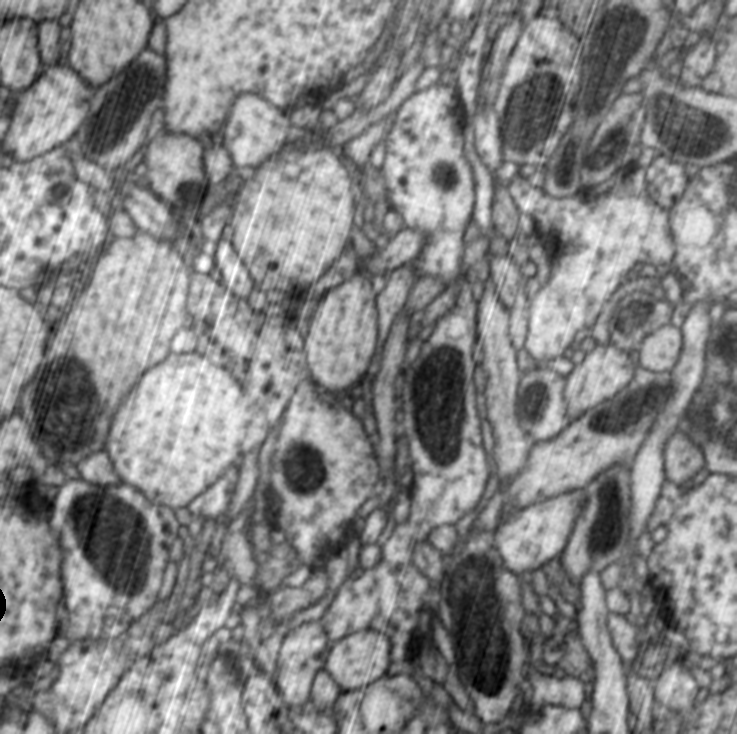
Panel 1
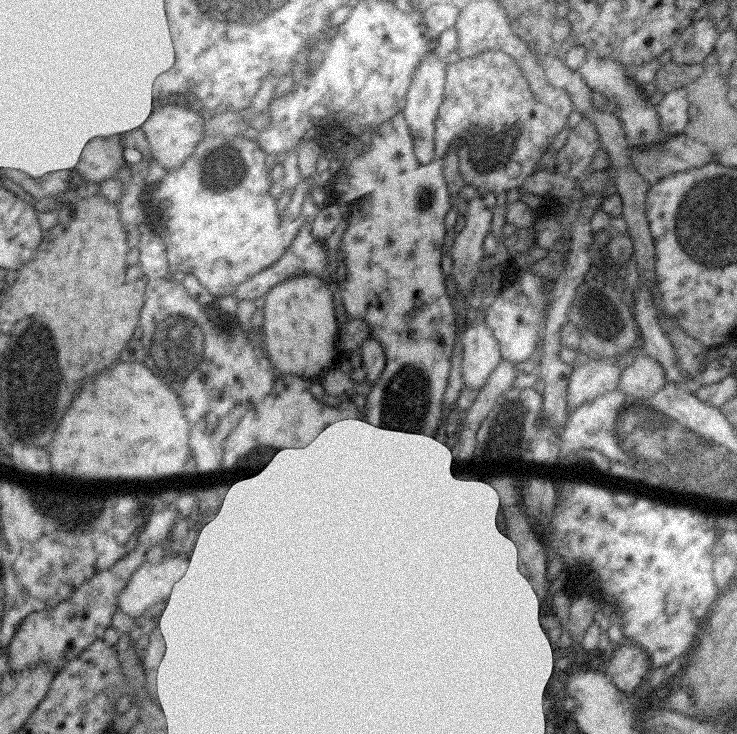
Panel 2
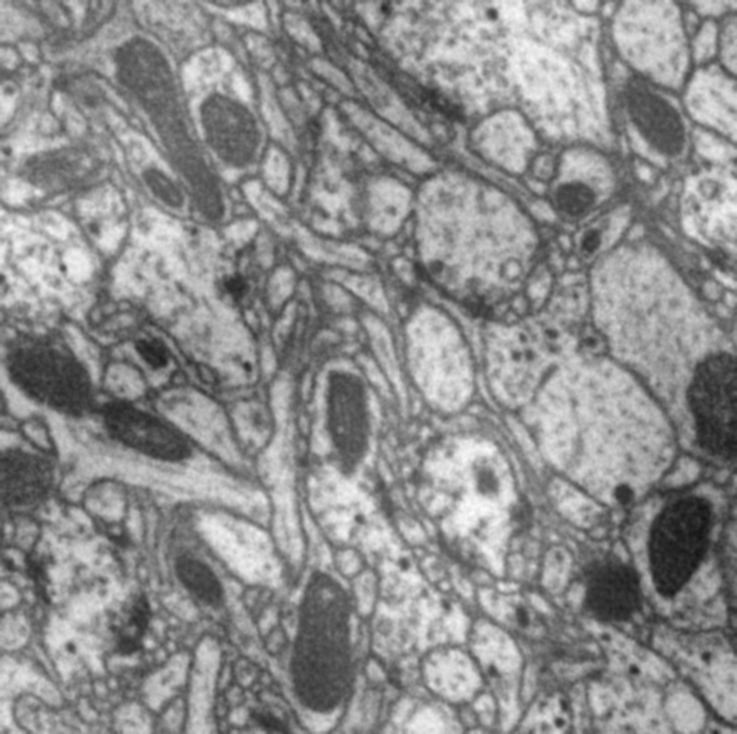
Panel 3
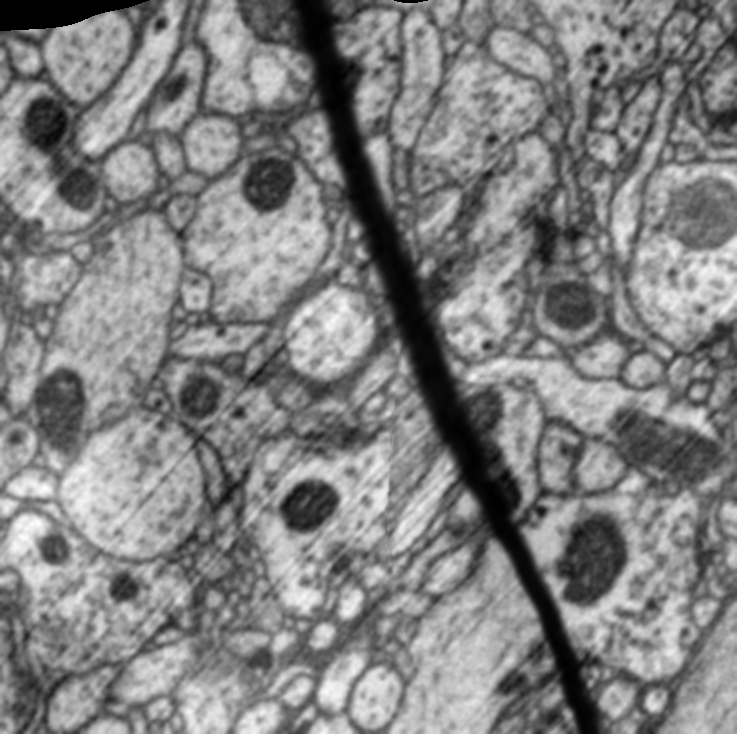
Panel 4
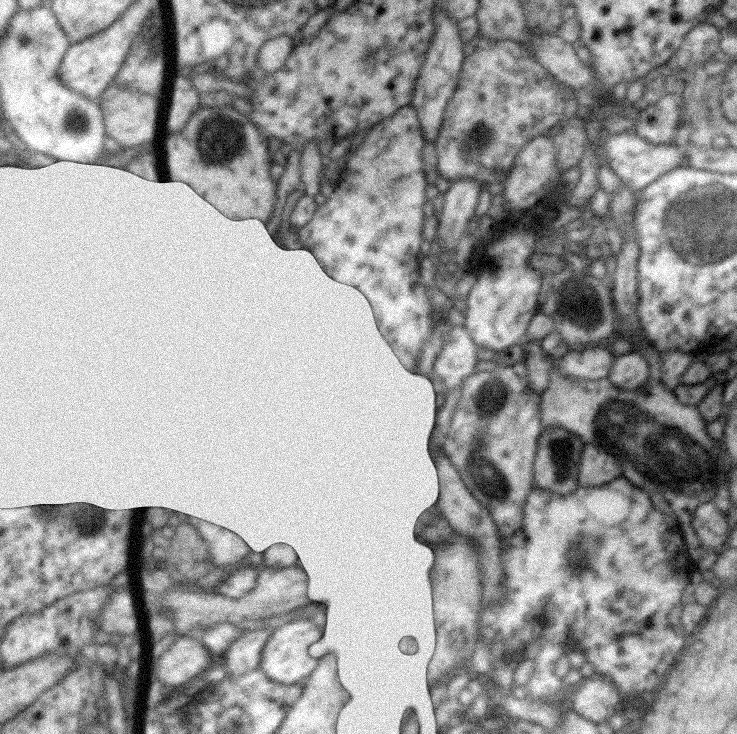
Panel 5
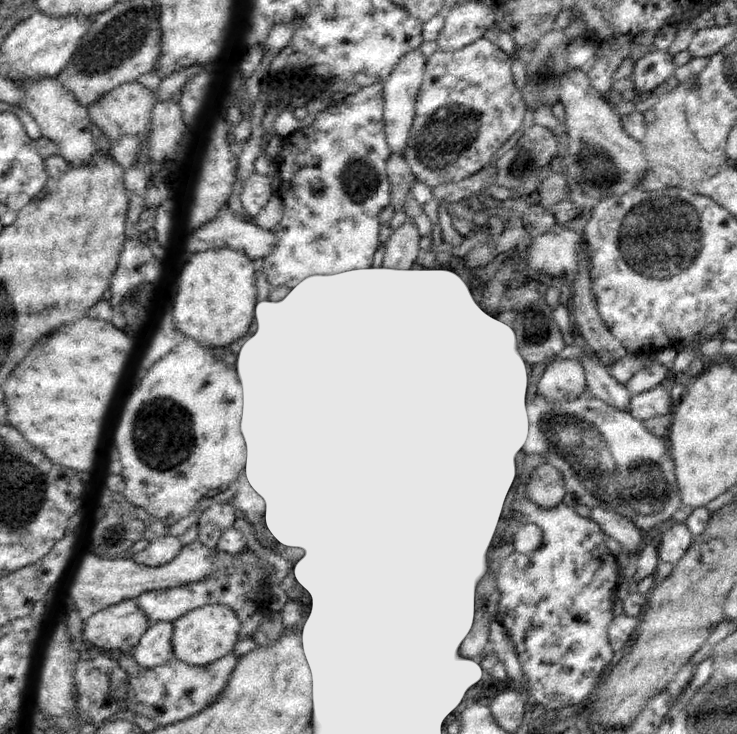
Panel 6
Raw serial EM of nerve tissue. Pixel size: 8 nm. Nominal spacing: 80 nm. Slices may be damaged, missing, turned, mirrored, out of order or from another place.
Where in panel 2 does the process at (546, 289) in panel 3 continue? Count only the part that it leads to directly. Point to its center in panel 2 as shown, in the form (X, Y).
(154, 258)

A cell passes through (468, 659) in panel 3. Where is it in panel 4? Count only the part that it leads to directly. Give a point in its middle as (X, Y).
(375, 702)

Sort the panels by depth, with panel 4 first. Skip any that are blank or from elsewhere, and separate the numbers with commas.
4, 5, 2, 6, 1, 3

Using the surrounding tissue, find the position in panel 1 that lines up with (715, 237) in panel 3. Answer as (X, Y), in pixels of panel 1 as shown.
(60, 247)

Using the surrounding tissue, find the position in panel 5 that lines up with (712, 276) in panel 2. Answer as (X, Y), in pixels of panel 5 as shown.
(698, 275)

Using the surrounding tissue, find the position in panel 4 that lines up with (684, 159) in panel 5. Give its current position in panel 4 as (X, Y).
(673, 151)

